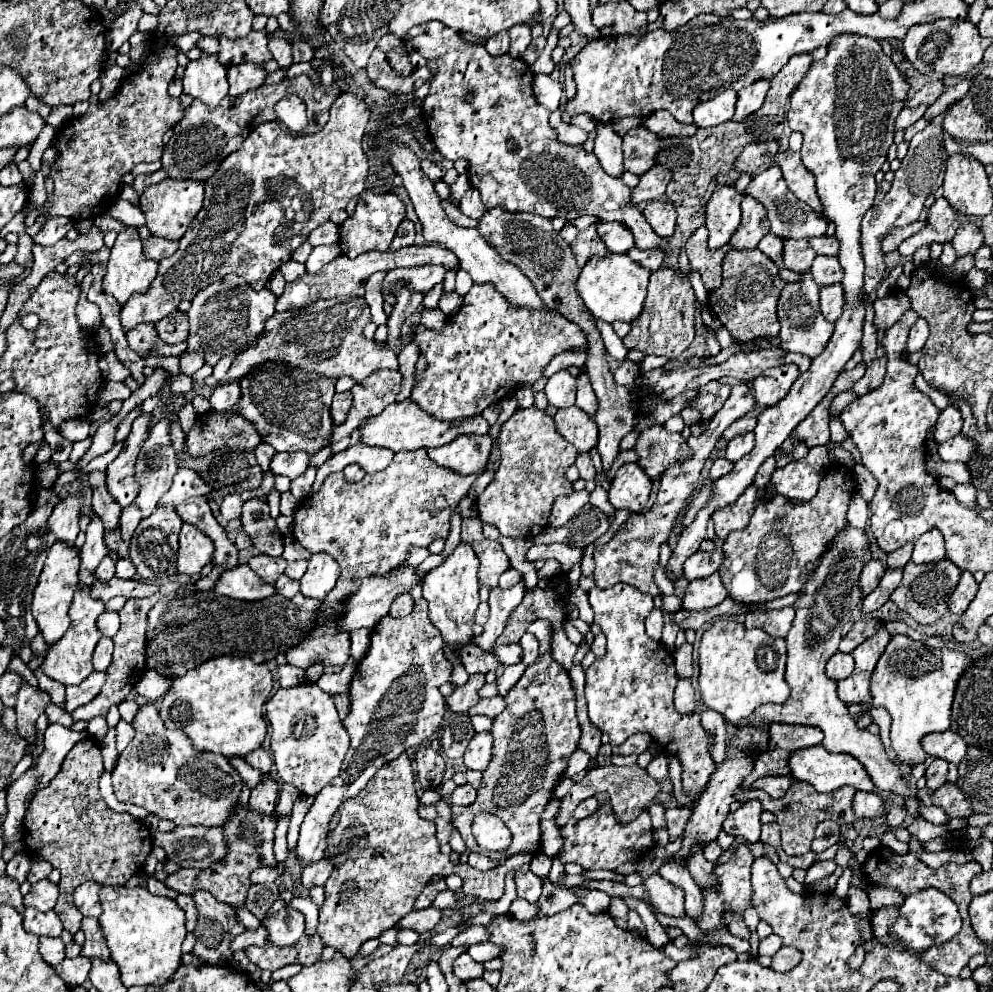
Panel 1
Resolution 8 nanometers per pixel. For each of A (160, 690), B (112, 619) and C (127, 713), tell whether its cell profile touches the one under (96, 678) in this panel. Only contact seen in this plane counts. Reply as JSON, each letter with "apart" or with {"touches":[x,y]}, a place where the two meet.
{"A":"apart","B":"apart","C":"apart"}

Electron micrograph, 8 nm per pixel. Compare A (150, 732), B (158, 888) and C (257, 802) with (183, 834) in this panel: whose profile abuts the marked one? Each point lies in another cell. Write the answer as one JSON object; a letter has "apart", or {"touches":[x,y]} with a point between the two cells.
{"A":{"touches":[199,824]},"B":"apart","C":"apart"}

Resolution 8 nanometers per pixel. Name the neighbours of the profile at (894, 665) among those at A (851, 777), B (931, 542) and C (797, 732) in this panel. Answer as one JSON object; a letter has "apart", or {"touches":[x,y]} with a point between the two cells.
{"A":"apart","B":"apart","C":"apart"}

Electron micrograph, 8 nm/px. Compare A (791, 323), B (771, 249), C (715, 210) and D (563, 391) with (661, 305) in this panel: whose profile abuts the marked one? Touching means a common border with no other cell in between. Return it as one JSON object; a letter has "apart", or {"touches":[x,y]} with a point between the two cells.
{"A":"apart","B":"apart","C":"apart","D":"apart"}

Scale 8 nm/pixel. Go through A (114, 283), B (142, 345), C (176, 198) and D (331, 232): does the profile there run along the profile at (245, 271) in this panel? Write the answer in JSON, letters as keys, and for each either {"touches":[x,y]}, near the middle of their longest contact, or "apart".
{"A":{"touches":[149,287]},"B":{"touches":[137,325]},"C":{"touches":[197,213]},"D":{"touches":[316,228]}}

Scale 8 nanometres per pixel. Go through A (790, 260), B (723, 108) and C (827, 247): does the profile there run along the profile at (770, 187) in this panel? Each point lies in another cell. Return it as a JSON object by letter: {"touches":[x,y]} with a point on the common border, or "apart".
{"A":{"touches":[796,238]},"B":"apart","C":{"touches":[816,236]}}

